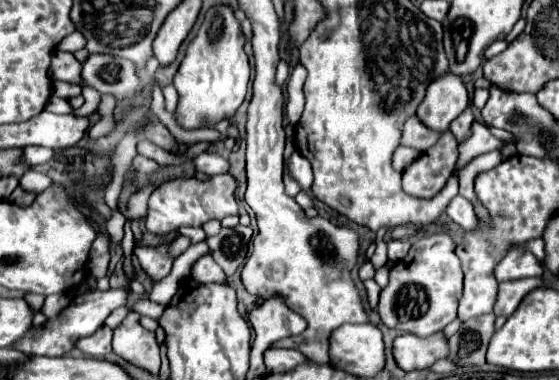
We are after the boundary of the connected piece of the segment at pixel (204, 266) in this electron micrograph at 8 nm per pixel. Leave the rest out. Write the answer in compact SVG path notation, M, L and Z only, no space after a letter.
M204 255L200 257L194 267L192 267L192 277L198 281L198 283L220 283L220 285L226 285L226 275L224 271L216 265L216 261L210 257L210 255Z

